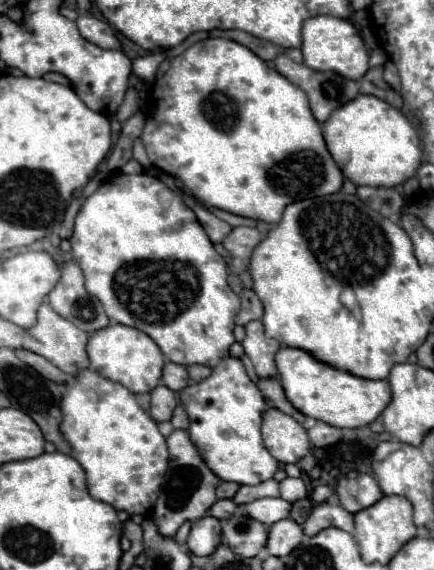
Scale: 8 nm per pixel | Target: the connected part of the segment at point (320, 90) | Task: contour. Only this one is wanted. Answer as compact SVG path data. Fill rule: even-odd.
M280 53L274 61L276 71L290 83L306 91L316 121L324 123L338 107L358 97L358 83L332 71L314 71L304 63L294 63L286 53Z

